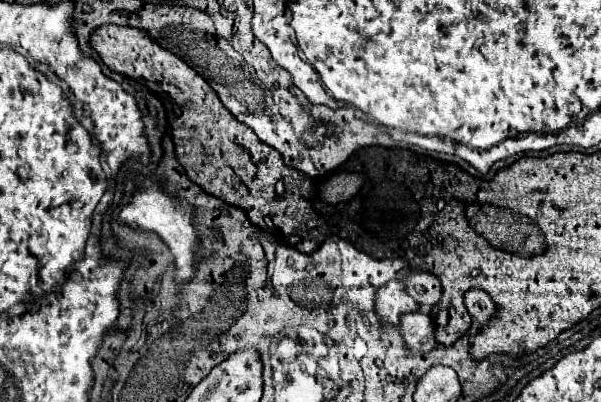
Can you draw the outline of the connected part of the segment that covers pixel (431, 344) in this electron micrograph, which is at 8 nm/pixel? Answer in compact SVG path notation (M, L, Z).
M416 311L416 313L402 315L400 333L412 351L426 353L426 351L438 347L438 343L434 341L434 323L428 313Z

